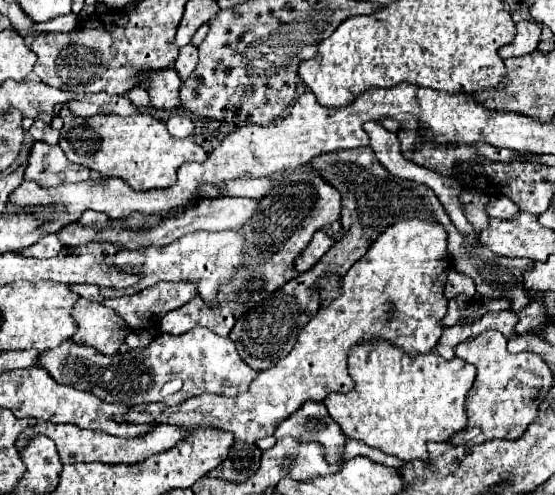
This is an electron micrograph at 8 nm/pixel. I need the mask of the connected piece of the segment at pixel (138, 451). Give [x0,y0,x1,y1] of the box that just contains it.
[16,421,194,465]

